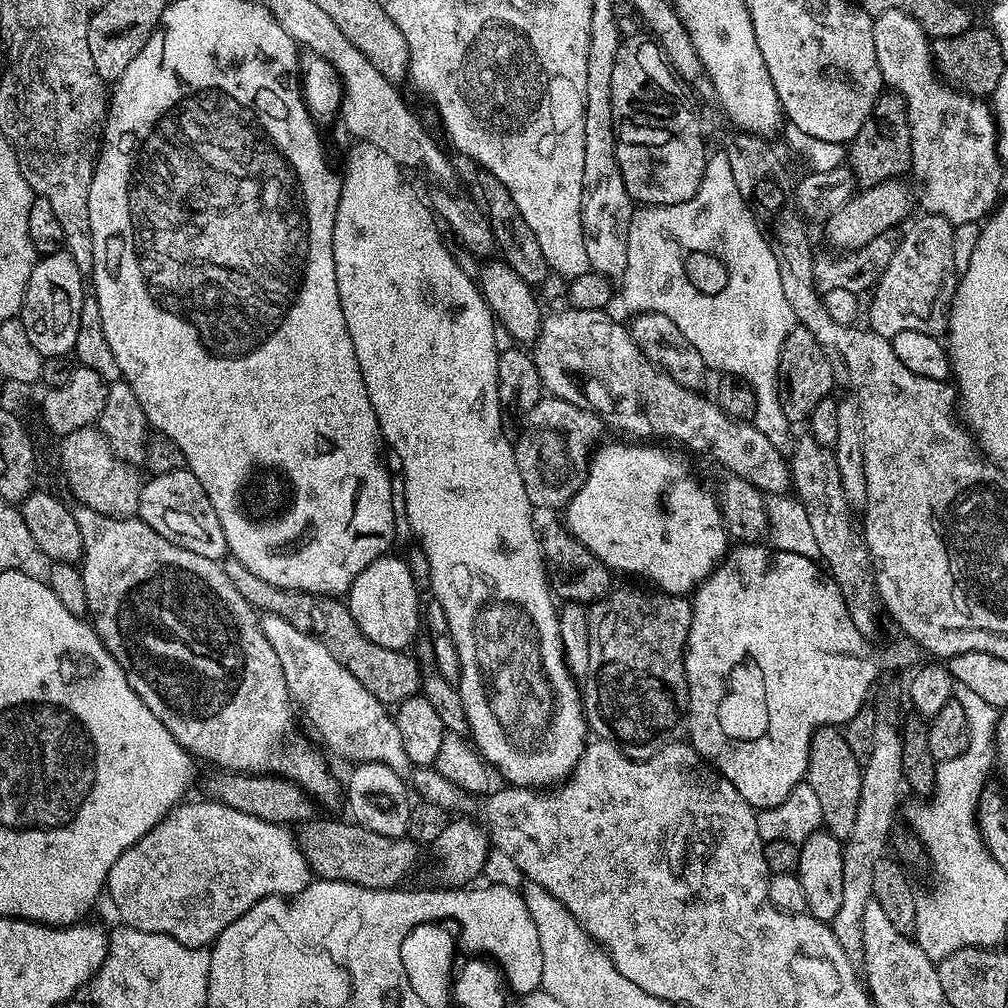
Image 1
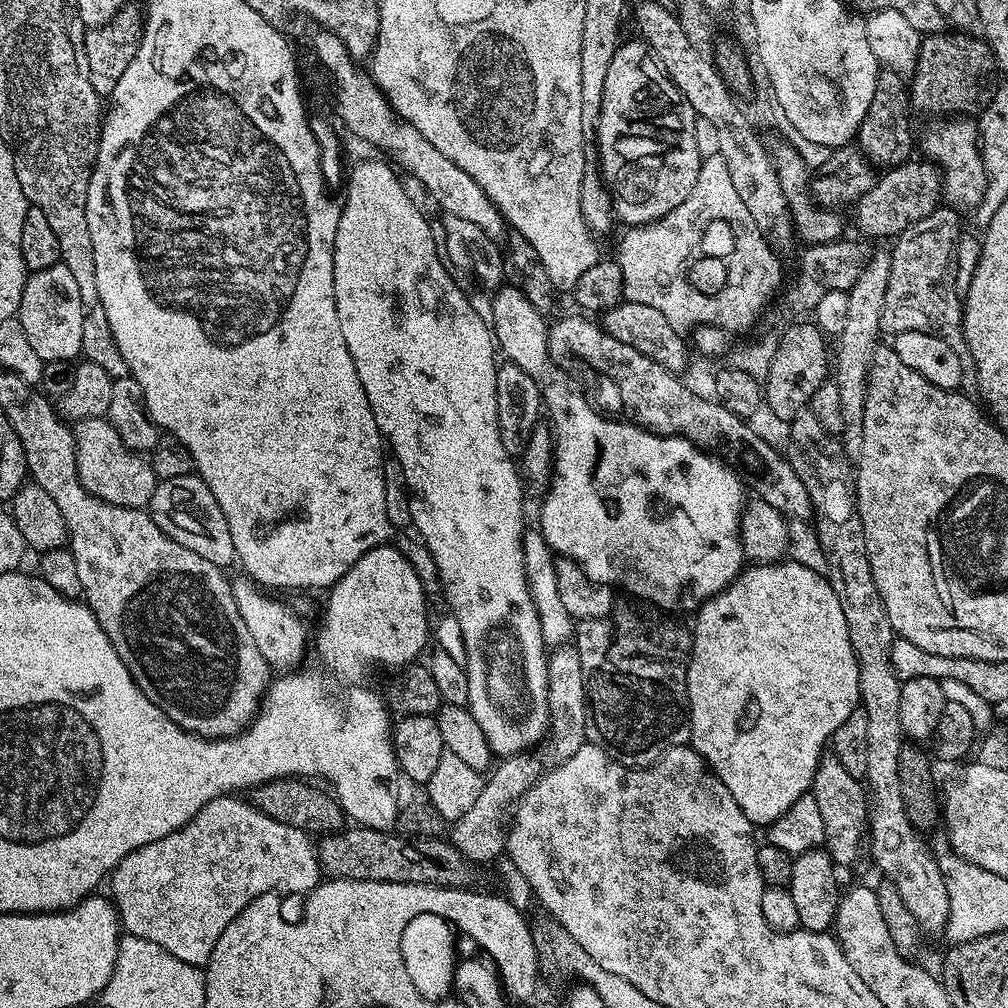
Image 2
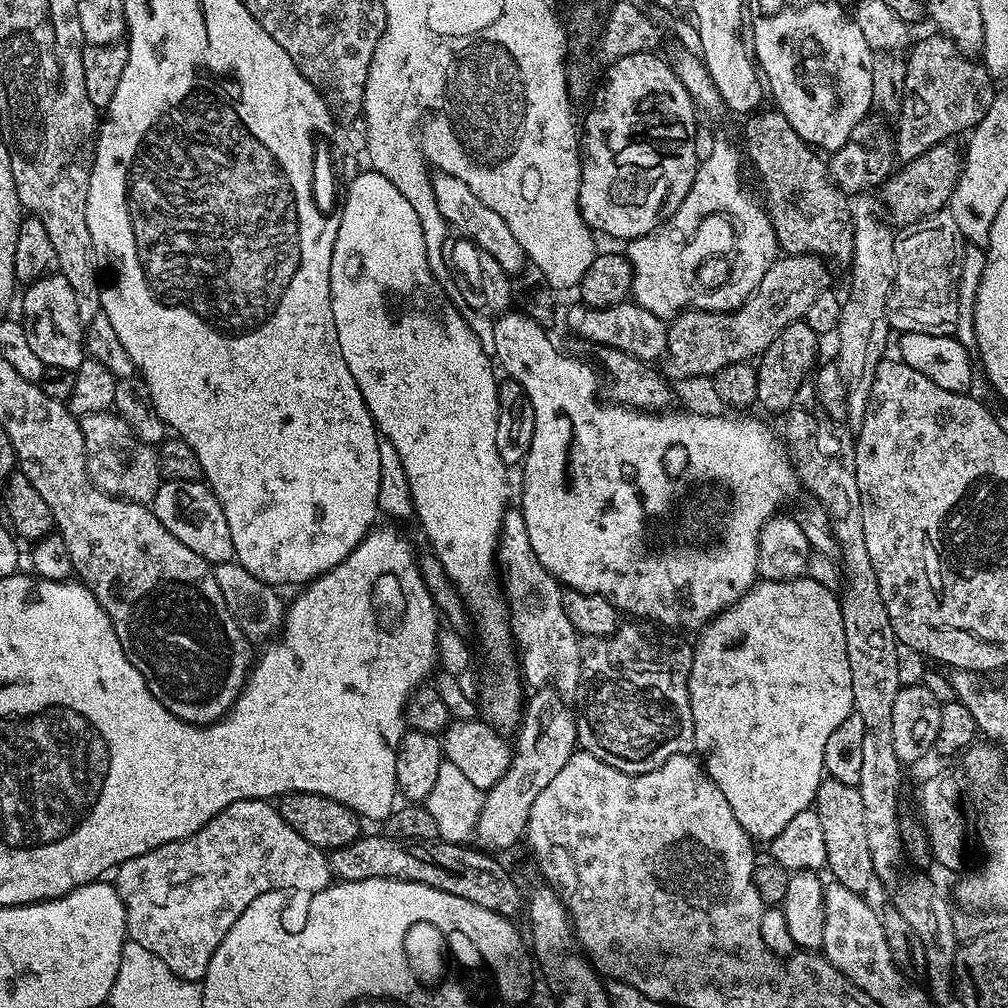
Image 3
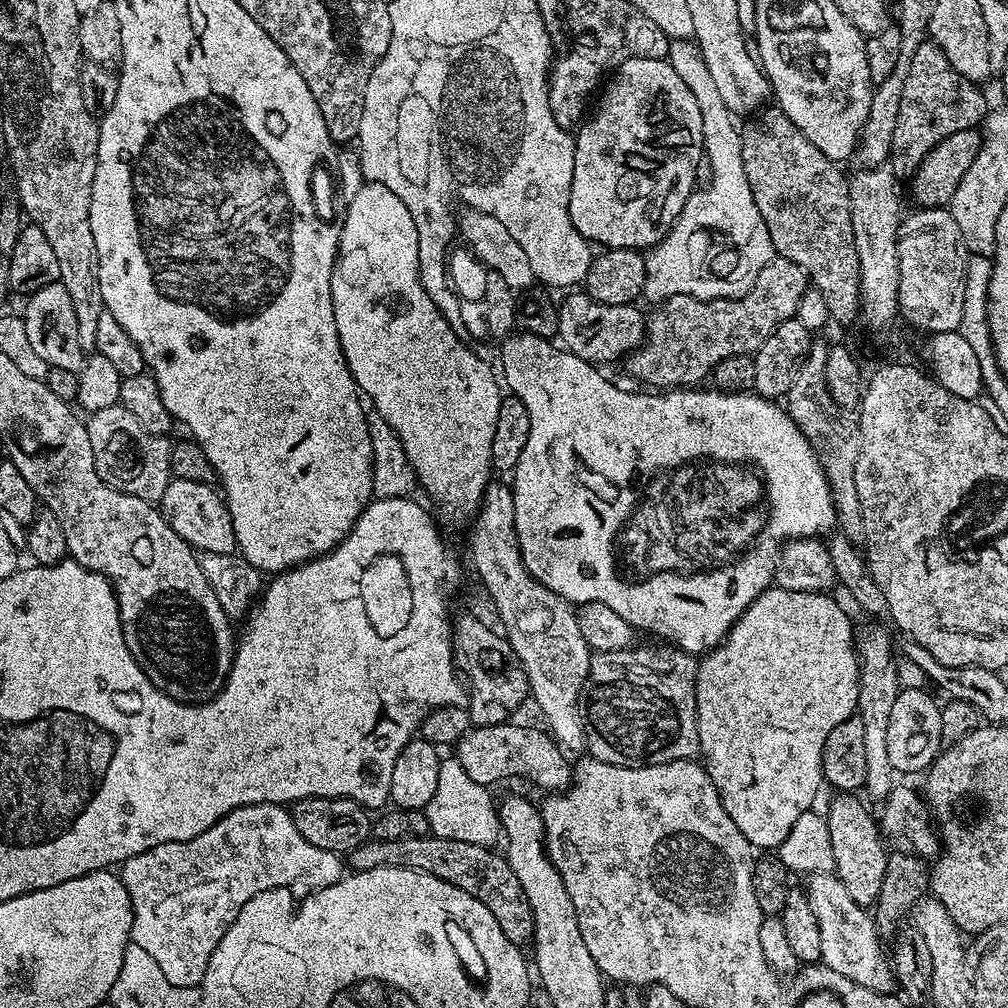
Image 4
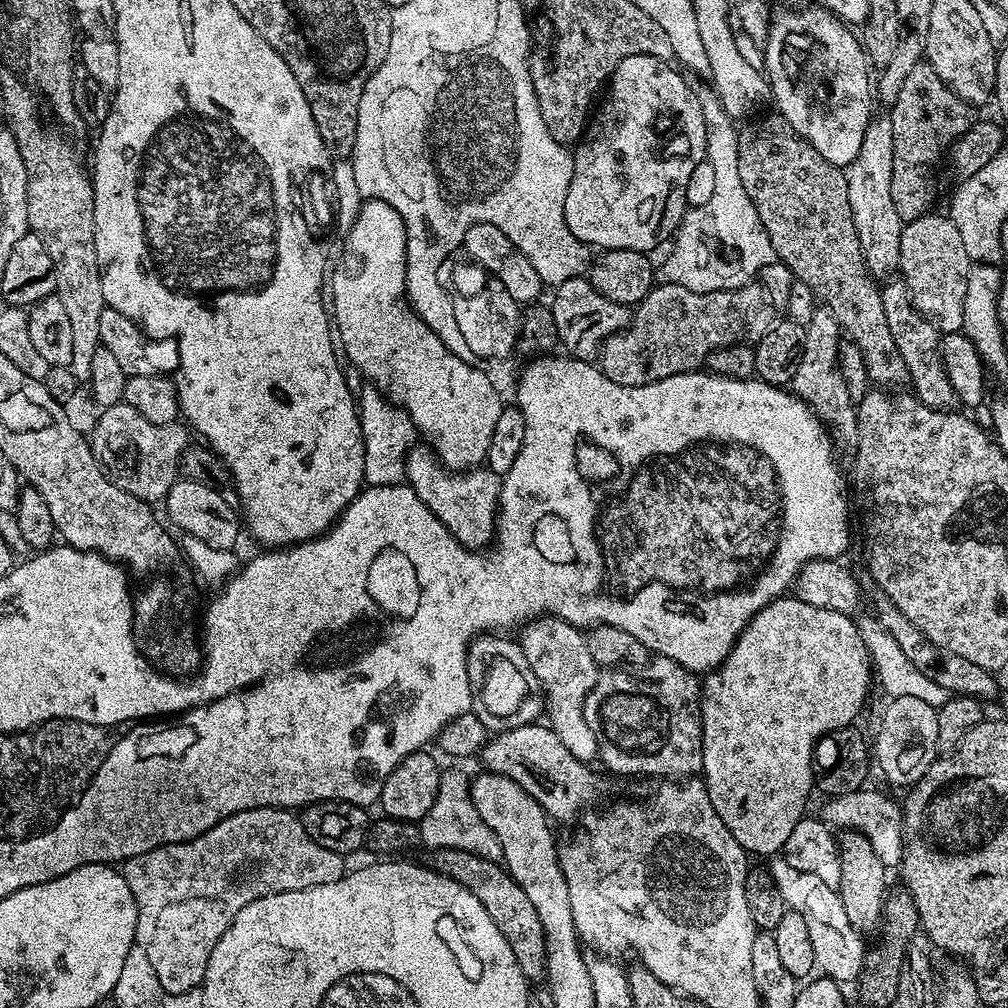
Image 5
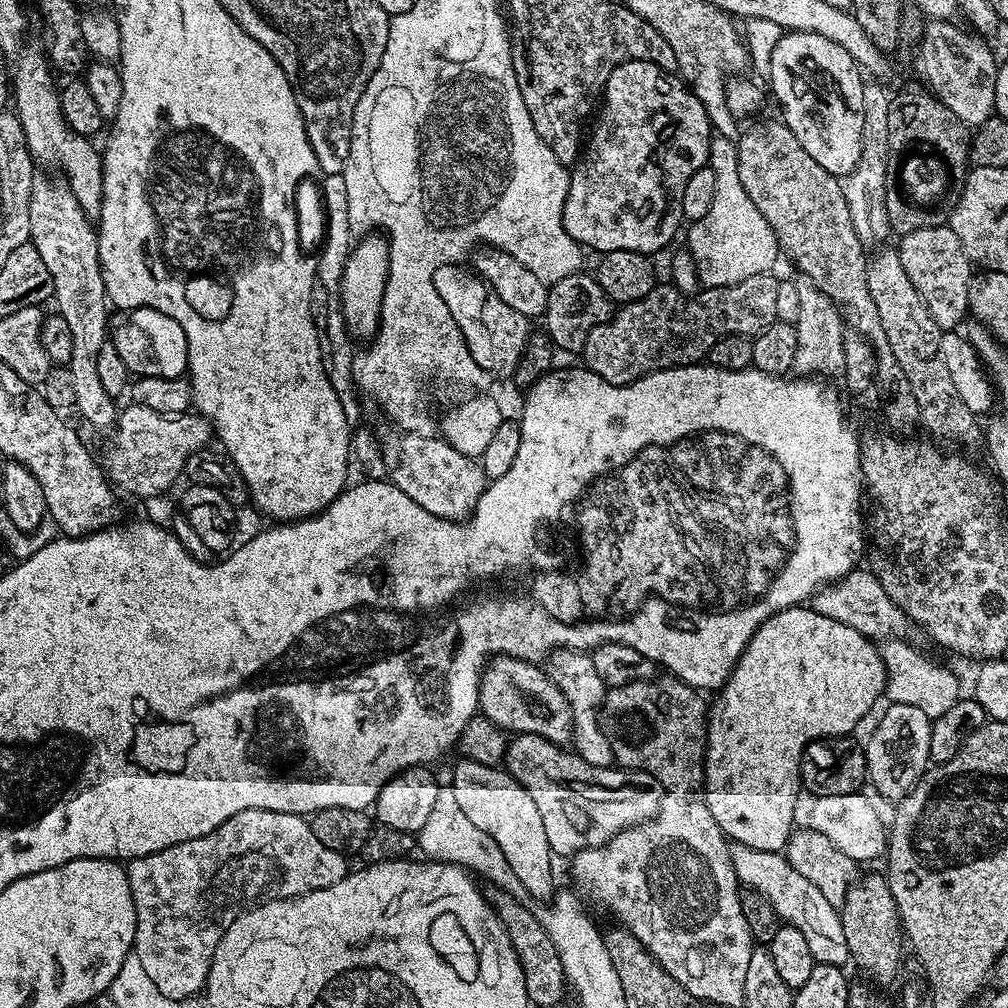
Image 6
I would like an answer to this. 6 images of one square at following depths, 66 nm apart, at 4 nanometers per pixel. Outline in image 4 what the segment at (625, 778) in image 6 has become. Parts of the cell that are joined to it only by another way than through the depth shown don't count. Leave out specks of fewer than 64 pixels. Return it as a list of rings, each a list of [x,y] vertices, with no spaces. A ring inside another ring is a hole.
[[[505,722],[498,725],[471,727],[461,740],[454,745],[454,759],[474,778],[474,782],[493,786],[507,776],[528,776],[532,784],[545,788],[545,793],[555,794],[568,787],[572,782],[573,765],[568,764],[559,744],[547,731],[536,728],[523,728],[520,724]]]

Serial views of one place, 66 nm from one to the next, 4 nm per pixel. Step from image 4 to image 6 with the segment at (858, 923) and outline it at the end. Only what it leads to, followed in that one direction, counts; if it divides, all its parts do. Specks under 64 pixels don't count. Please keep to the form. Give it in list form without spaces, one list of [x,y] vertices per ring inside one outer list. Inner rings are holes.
[[[733,843],[728,853],[734,866],[734,874],[745,889],[762,894],[774,906],[783,923],[802,930],[806,942],[810,946],[810,954],[817,964],[849,963],[846,934],[842,930],[842,922],[837,905],[826,902],[826,894],[810,882],[794,866],[790,866],[787,855],[766,850],[750,850],[750,846]]]

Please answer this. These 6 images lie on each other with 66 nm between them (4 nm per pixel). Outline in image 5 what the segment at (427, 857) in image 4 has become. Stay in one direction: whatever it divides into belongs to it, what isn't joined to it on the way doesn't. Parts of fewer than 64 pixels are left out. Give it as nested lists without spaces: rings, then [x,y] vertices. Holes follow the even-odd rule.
[[[449,848],[435,849],[435,871],[442,873],[446,878],[466,886],[482,906],[494,918],[494,926],[502,930],[502,938],[510,942],[510,950],[514,950],[514,958],[518,962],[518,970],[529,982],[543,981],[546,977],[546,934],[542,930],[542,922],[534,911],[530,898],[518,882],[514,882],[503,863],[495,859],[487,860],[478,854],[470,854],[466,850],[450,850]]]

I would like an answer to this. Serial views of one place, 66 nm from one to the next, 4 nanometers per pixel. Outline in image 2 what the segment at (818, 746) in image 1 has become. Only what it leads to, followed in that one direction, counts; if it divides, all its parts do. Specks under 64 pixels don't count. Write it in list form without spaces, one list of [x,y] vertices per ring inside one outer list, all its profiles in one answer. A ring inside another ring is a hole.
[[[825,754],[820,757],[816,767],[810,795],[814,802],[818,802],[818,810],[822,813],[823,847],[833,864],[843,866],[854,863],[860,852],[860,839],[863,836],[865,839],[866,825],[870,820],[870,796],[865,785],[853,778],[839,756]]]

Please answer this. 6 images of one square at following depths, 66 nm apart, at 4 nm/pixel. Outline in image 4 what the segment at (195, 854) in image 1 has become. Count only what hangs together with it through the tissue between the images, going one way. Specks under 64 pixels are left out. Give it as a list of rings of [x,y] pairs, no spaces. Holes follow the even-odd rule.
[[[243,804],[242,807],[235,808],[230,814],[223,816],[218,822],[214,822],[214,826],[210,826],[210,830],[202,830],[202,834],[198,834],[198,838],[159,844],[124,861],[118,875],[124,881],[132,903],[131,943],[142,946],[142,950],[146,950],[146,954],[150,954],[150,958],[154,958],[154,962],[158,962],[162,974],[166,974],[166,982],[179,988],[197,987],[204,982],[204,975],[210,966],[210,954],[214,954],[218,942],[222,942],[222,934],[226,934],[226,930],[234,922],[234,918],[238,918],[242,906],[246,906],[246,902],[250,902],[250,898],[254,898],[254,894],[262,894],[266,890],[275,888],[292,888],[297,886],[296,884],[305,884],[305,889],[308,890],[334,886],[342,878],[340,864],[342,868],[342,860],[337,853],[322,850],[322,846],[314,846],[310,842],[306,842],[306,838],[302,838],[302,834],[298,834],[298,826],[294,826],[291,811],[287,807],[279,804]]]

